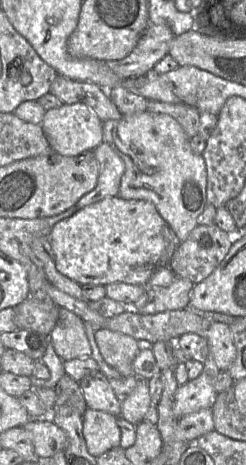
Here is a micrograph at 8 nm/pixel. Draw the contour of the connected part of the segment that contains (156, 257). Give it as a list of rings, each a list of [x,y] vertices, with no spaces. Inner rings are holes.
[[[120,196],[105,198],[57,222],[51,228],[49,241],[55,255],[57,271],[80,286],[85,284],[106,286],[118,282],[145,286],[155,271],[169,266],[180,243],[153,203],[145,200],[125,200]]]

